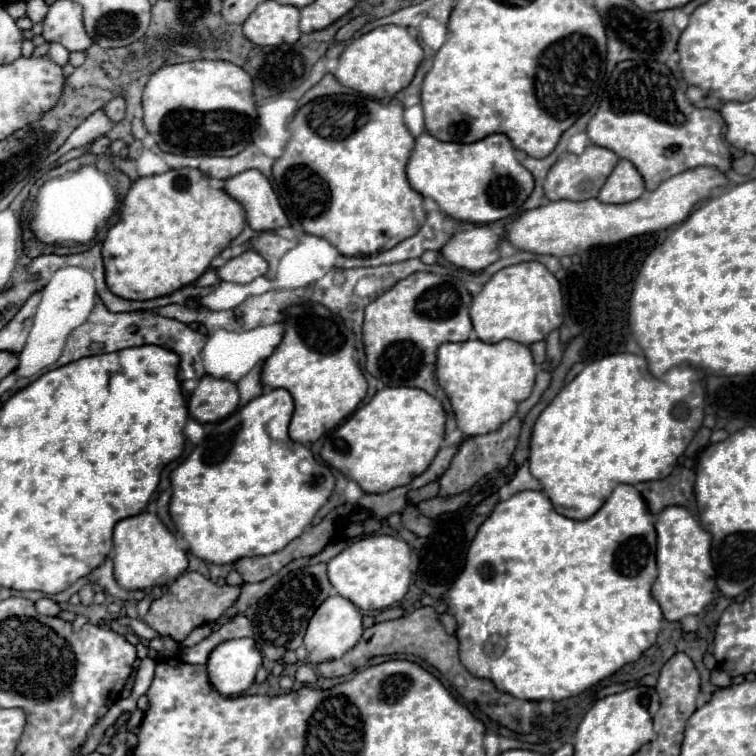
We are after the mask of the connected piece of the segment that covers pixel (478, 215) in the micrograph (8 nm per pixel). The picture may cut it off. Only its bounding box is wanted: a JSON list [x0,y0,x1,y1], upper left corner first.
[407,132,533,222]

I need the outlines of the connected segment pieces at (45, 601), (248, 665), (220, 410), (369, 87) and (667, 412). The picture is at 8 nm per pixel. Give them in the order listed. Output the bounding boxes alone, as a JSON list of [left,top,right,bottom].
[[35,598,61,616],[207,638,263,696],[189,376,239,422],[335,26,423,98],[531,352,703,520]]

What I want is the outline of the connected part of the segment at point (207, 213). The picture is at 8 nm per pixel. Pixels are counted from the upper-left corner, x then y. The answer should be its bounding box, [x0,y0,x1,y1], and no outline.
[103,168,245,300]

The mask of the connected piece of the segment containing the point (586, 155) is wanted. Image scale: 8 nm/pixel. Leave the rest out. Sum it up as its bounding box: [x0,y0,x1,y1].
[543,146,617,200]

